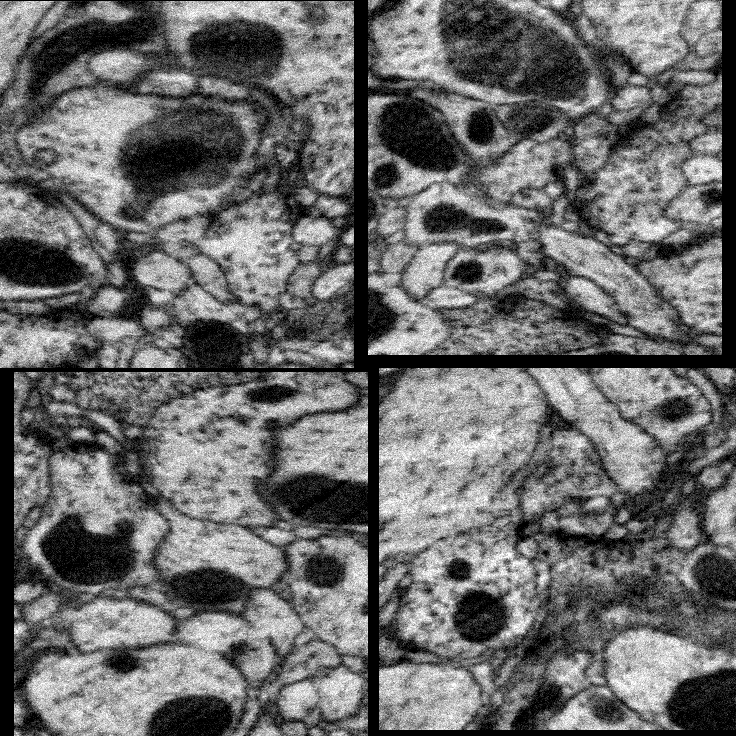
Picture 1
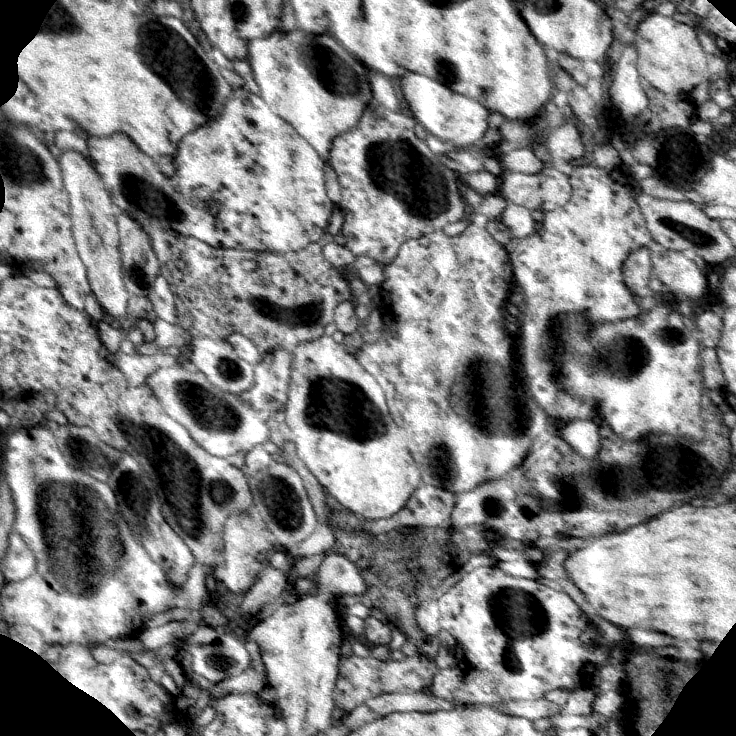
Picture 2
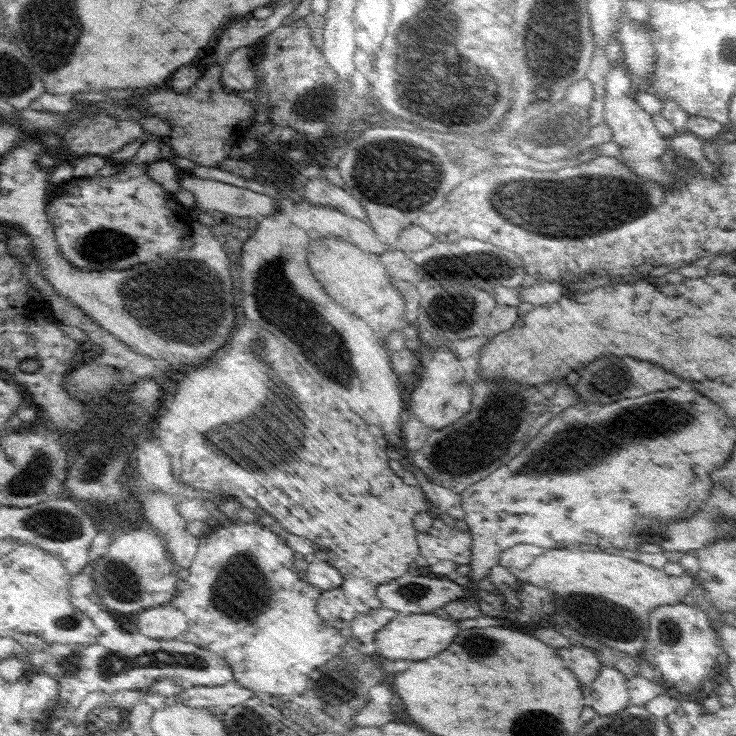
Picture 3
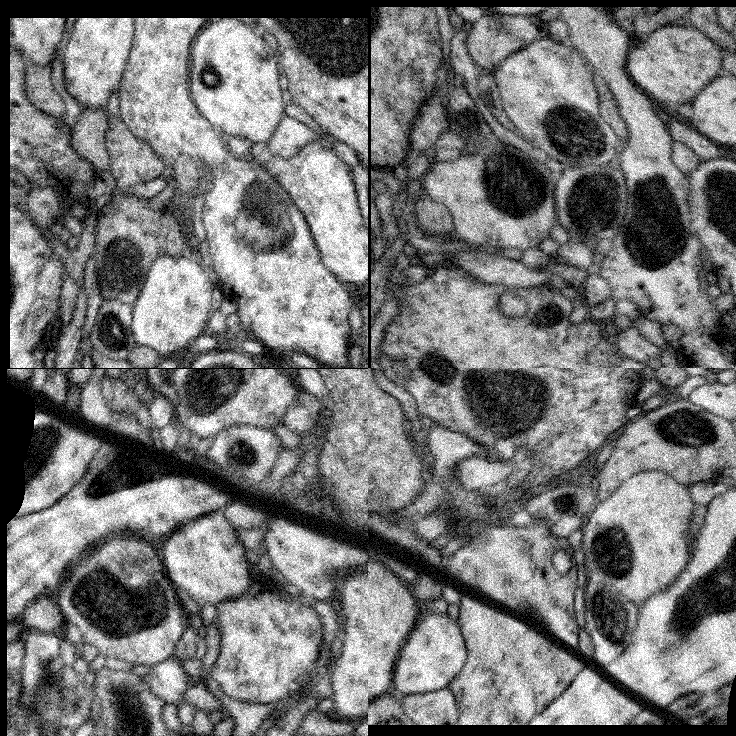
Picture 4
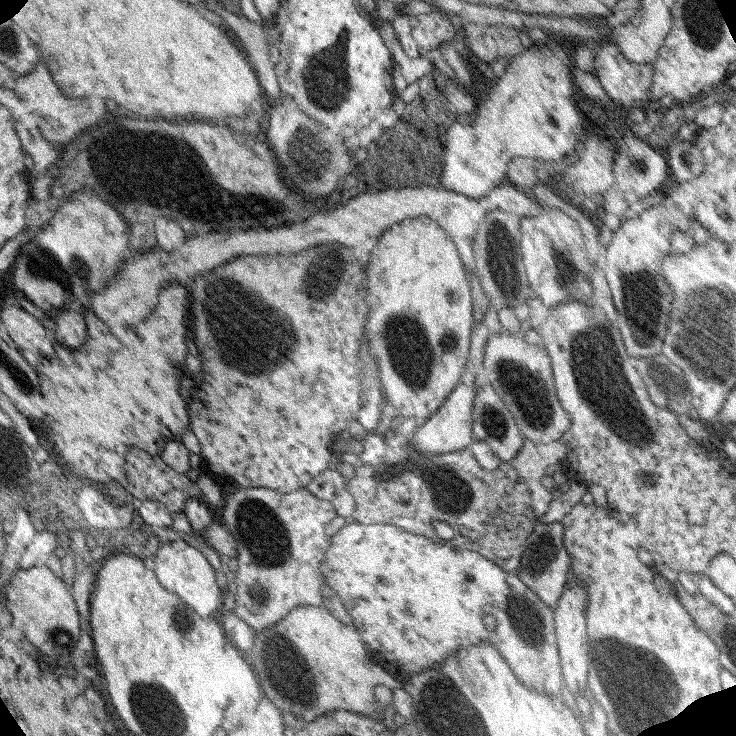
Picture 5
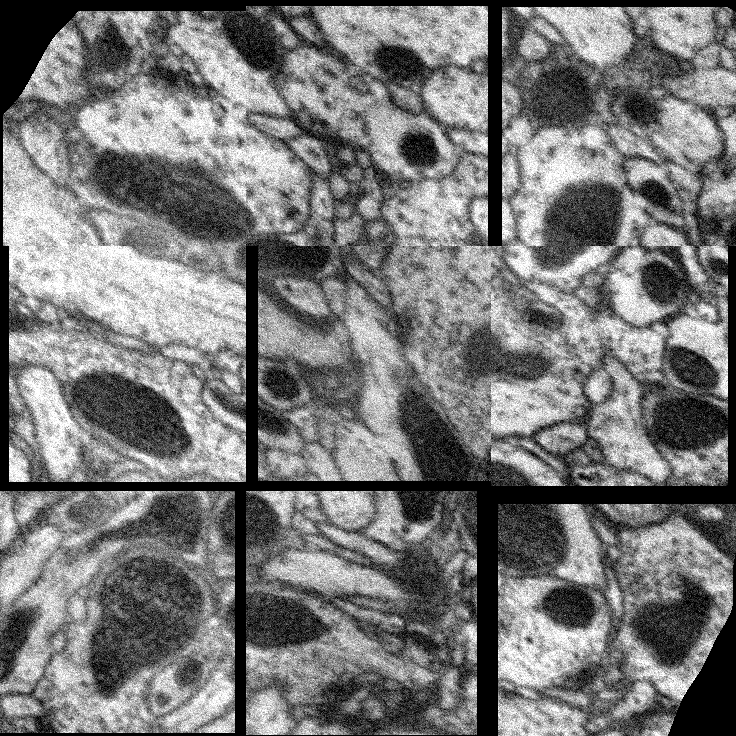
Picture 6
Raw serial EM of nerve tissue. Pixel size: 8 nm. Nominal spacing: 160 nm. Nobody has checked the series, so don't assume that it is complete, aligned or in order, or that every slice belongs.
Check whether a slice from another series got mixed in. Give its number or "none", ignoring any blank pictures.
4

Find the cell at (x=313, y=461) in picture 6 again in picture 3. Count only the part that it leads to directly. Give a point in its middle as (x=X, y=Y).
(x=279, y=292)

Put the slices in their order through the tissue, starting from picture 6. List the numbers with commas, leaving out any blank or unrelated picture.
6, 3, 5, 2, 1

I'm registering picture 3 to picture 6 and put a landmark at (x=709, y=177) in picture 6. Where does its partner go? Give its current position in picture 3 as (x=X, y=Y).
(x=156, y=699)

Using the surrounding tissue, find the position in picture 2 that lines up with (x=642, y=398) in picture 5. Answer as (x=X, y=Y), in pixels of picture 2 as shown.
(x=104, y=436)

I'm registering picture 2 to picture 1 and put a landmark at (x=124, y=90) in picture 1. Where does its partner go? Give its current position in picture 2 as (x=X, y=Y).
(x=592, y=432)

